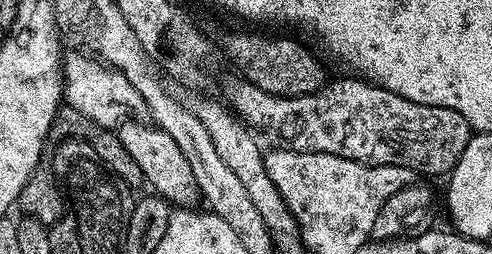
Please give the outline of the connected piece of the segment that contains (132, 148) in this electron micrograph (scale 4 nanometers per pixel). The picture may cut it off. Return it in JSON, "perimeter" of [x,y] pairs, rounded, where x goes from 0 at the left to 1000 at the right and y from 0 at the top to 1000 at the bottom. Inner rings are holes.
{"perimeter":[[[254,469],[242,492],[240,531],[250,587],[278,642],[307,752],[319,772],[333,776],[350,811],[396,807],[396,787],[407,772],[407,740],[394,717],[394,677],[386,669],[386,646],[378,638],[378,614],[370,606],[370,591],[362,591],[362,567],[354,559],[354,543],[346,543],[346,528],[337,528],[327,504],[307,484],[283,488],[276,472],[283,469]]]}

